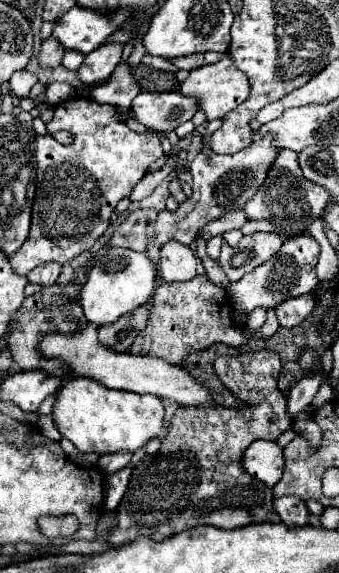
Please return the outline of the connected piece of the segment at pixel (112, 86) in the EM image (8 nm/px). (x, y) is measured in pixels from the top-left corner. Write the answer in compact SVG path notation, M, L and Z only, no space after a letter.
M125 43L123 47L123 57L119 63L119 69L115 69L115 73L111 73L109 81L105 83L105 89L91 89L91 99L95 93L95 101L97 103L109 103L115 105L119 109L129 109L131 101L137 97L139 93L139 85L127 65L127 59L131 55L133 43Z

